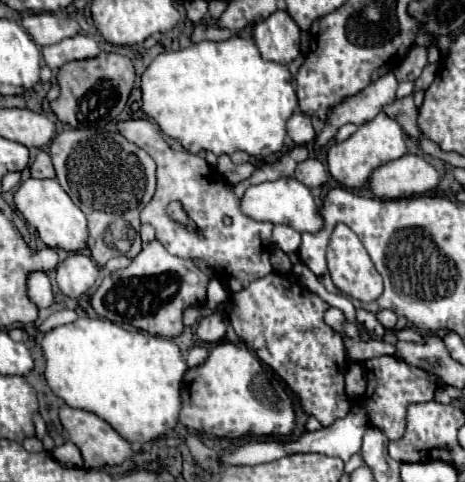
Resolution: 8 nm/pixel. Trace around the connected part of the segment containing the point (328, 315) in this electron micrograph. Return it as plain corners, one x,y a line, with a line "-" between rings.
329,307
329,309
325,311
325,323
327,323
331,329
335,329
337,333
341,333
341,327
343,327
343,323
345,323
343,311
339,311
339,309
335,309
335,307

